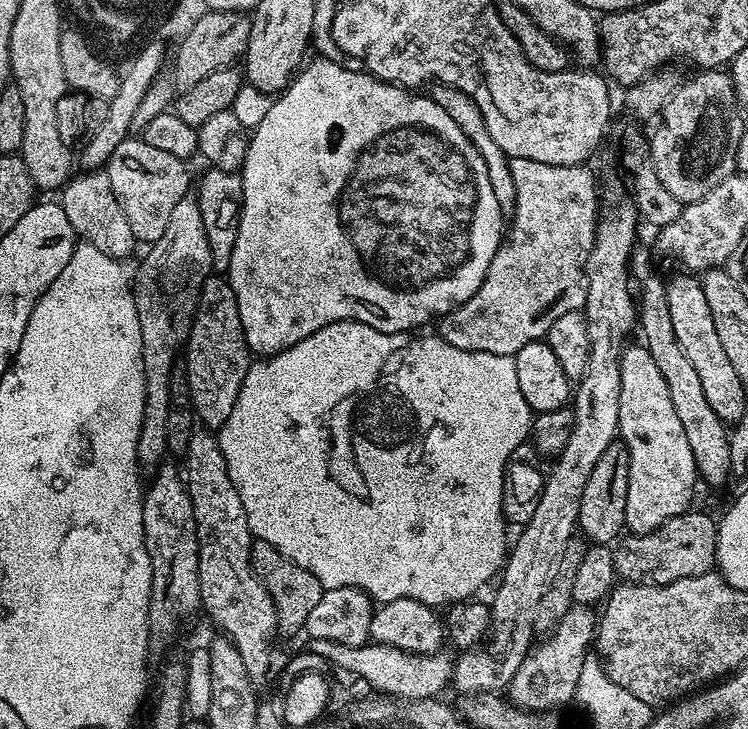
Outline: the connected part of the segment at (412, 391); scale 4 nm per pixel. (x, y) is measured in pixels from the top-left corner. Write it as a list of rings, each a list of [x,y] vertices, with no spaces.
[[[339,320],[330,326],[322,326],[322,330],[310,334],[310,338],[302,338],[302,342],[298,342],[278,354],[257,359],[249,368],[246,378],[242,382],[242,390],[238,390],[238,402],[234,402],[234,410],[230,410],[230,418],[226,418],[226,422],[218,429],[218,439],[222,458],[226,458],[226,470],[230,470],[230,482],[234,482],[234,486],[238,490],[238,498],[242,498],[242,510],[246,510],[246,522],[250,522],[253,537],[262,542],[270,542],[270,546],[274,546],[274,550],[278,550],[278,554],[290,558],[290,562],[302,566],[302,570],[310,570],[310,574],[314,574],[314,578],[318,578],[318,582],[324,589],[360,588],[372,597],[373,601],[380,604],[394,602],[394,598],[414,598],[423,604],[453,606],[461,602],[471,601],[477,595],[475,592],[483,584],[490,583],[489,585],[491,585],[506,563],[506,557],[510,551],[510,536],[508,540],[507,530],[509,531],[509,529],[506,527],[504,511],[502,510],[504,471],[508,469],[510,461],[517,455],[517,453],[515,454],[516,447],[523,440],[525,443],[529,439],[534,413],[528,407],[526,398],[522,398],[522,389],[518,387],[518,370],[513,357],[458,350],[454,346],[450,346],[450,342],[446,342],[438,334],[432,334],[432,336],[416,335],[420,334],[379,332],[357,320]]]

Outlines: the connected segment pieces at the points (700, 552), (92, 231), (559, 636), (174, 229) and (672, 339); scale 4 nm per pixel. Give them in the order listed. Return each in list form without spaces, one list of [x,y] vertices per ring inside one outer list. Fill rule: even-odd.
[[[689,510],[678,514],[653,532],[625,535],[614,548],[617,577],[624,582],[639,578],[653,584],[669,584],[675,580],[694,578],[713,571],[716,568],[717,521],[711,520],[704,512],[696,511]]]
[[[84,170],[73,175],[64,185],[58,196],[58,203],[64,209],[66,218],[70,218],[70,226],[76,231],[83,243],[98,246],[102,254],[110,254],[115,260],[123,261],[124,256],[137,247],[134,234],[130,234],[130,222],[126,222],[126,214],[122,214],[122,206],[118,206],[118,198],[114,198],[114,190],[110,186],[110,178],[104,170]]]
[[[573,606],[558,622],[558,626],[547,633],[544,640],[526,654],[518,674],[510,681],[506,696],[517,708],[529,712],[548,712],[563,704],[573,703],[576,690],[580,686],[582,666],[590,659],[590,649],[596,638],[598,616],[591,607]],[[589,648],[589,652],[588,652]]]
[[[189,194],[174,206],[170,213],[170,222],[162,238],[147,249],[144,261],[134,268],[132,297],[138,310],[138,326],[142,326],[142,362],[144,363],[144,381],[146,382],[146,406],[142,418],[142,430],[138,434],[138,458],[145,469],[152,470],[165,459],[168,452],[166,442],[166,422],[170,410],[170,378],[173,368],[177,367],[178,357],[188,343],[192,329],[192,319],[196,313],[197,293],[207,276],[213,275],[210,244],[206,242],[206,230],[202,226],[202,212],[198,210],[195,195]]]
[[[641,250],[633,251],[630,261],[630,272],[638,285],[638,332],[641,332],[642,343],[650,350],[650,358],[654,358],[658,370],[662,370],[662,378],[666,378],[666,390],[670,390],[670,402],[674,402],[674,410],[682,422],[682,430],[686,430],[686,439],[690,441],[690,451],[694,453],[694,462],[699,479],[714,487],[720,488],[727,482],[732,472],[732,455],[730,454],[730,432],[723,420],[710,410],[710,402],[706,402],[706,394],[702,390],[702,381],[694,370],[690,358],[682,346],[678,346],[678,337],[674,334],[674,322],[670,322],[670,306],[666,302],[665,281],[659,280],[652,273],[652,264],[648,256]]]

